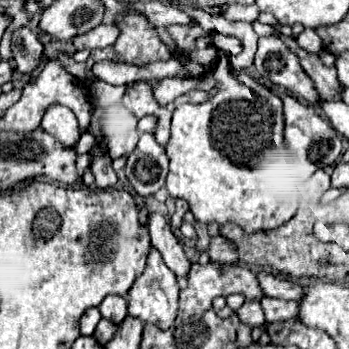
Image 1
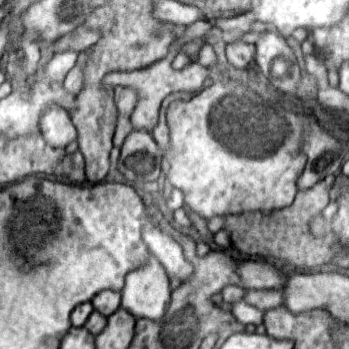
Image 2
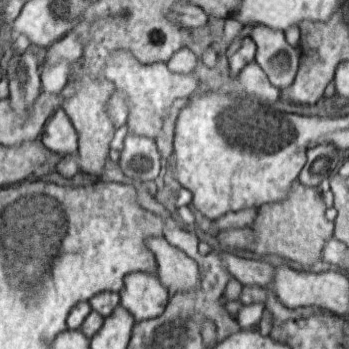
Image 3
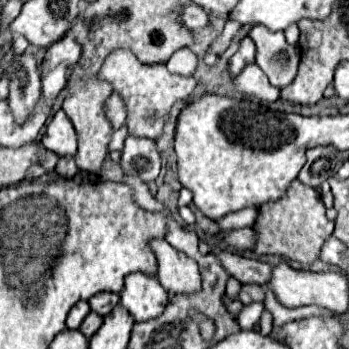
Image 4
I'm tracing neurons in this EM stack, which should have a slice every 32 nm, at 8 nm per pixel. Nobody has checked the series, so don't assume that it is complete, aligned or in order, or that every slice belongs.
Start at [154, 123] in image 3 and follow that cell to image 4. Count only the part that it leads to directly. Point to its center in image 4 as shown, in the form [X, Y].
[149, 91]

